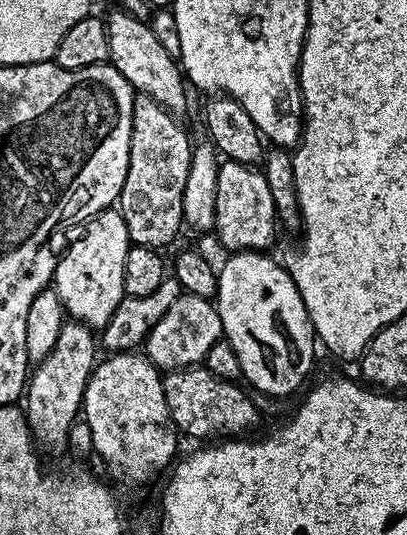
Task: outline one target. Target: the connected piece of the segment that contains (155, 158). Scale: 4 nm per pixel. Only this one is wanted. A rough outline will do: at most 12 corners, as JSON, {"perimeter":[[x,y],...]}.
{"perimeter":[[135,94],[117,210],[135,247],[184,227],[193,148],[177,118]]}

